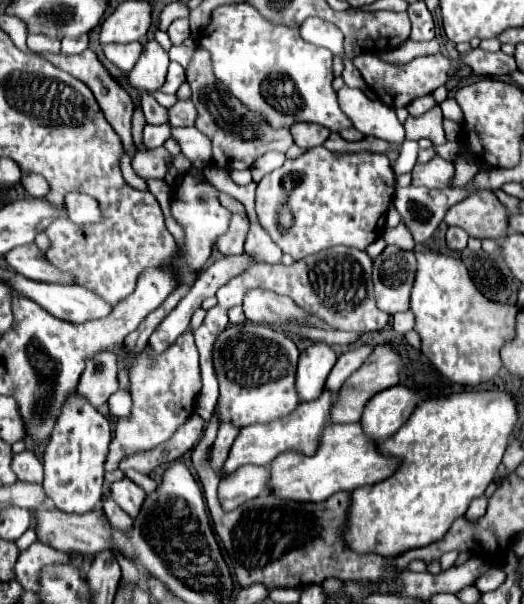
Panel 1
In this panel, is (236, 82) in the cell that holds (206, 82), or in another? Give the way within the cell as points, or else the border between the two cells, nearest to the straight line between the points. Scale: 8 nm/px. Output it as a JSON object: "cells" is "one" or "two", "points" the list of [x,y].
{"cells":"two","points":[[210,55],[214,77],[223,86],[226,86],[228,91],[236,99],[240,100],[240,103],[243,103],[248,108]]}

